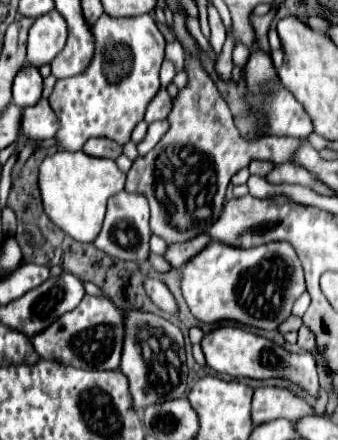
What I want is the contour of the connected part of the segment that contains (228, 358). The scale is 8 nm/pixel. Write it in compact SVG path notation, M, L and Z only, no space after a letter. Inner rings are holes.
M222 325L206 333L200 341L202 353L206 357L206 365L212 367L216 373L226 373L232 377L252 377L252 379L268 379L268 377L286 377L292 383L302 385L312 395L318 393L318 373L312 353L288 353L280 345L254 335L250 331L244 331L240 327Z

